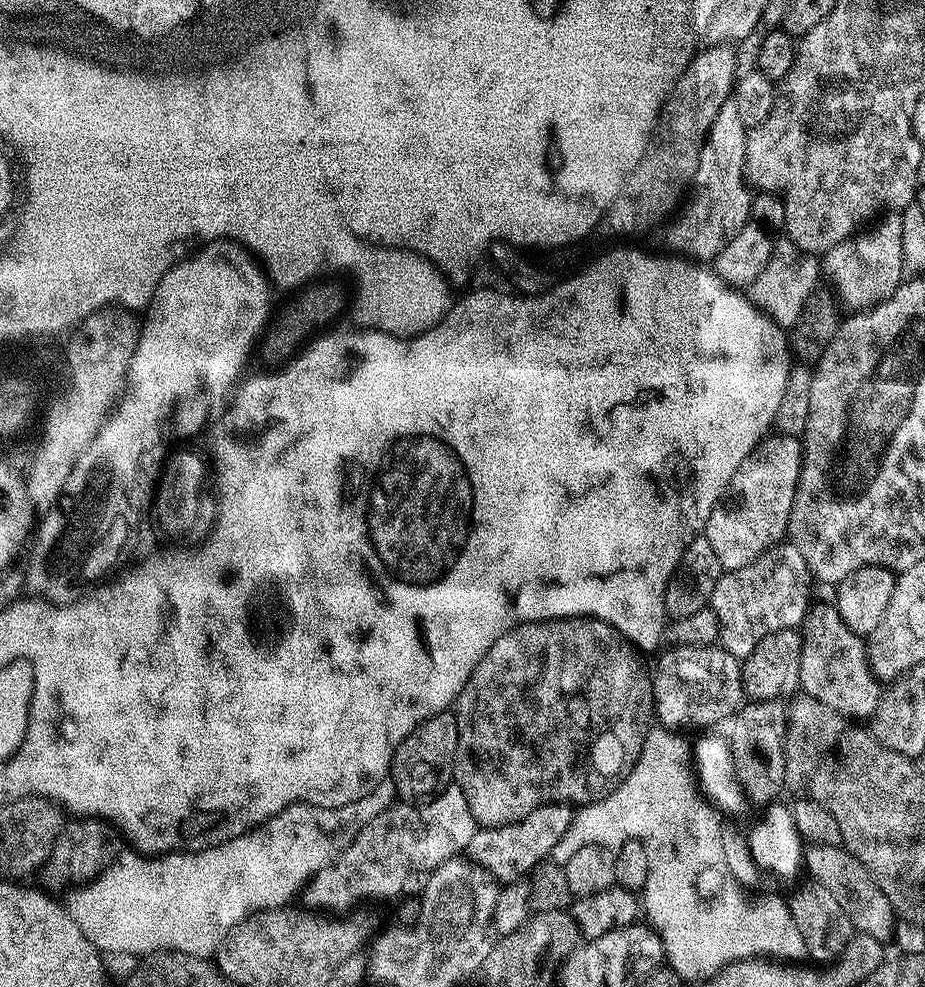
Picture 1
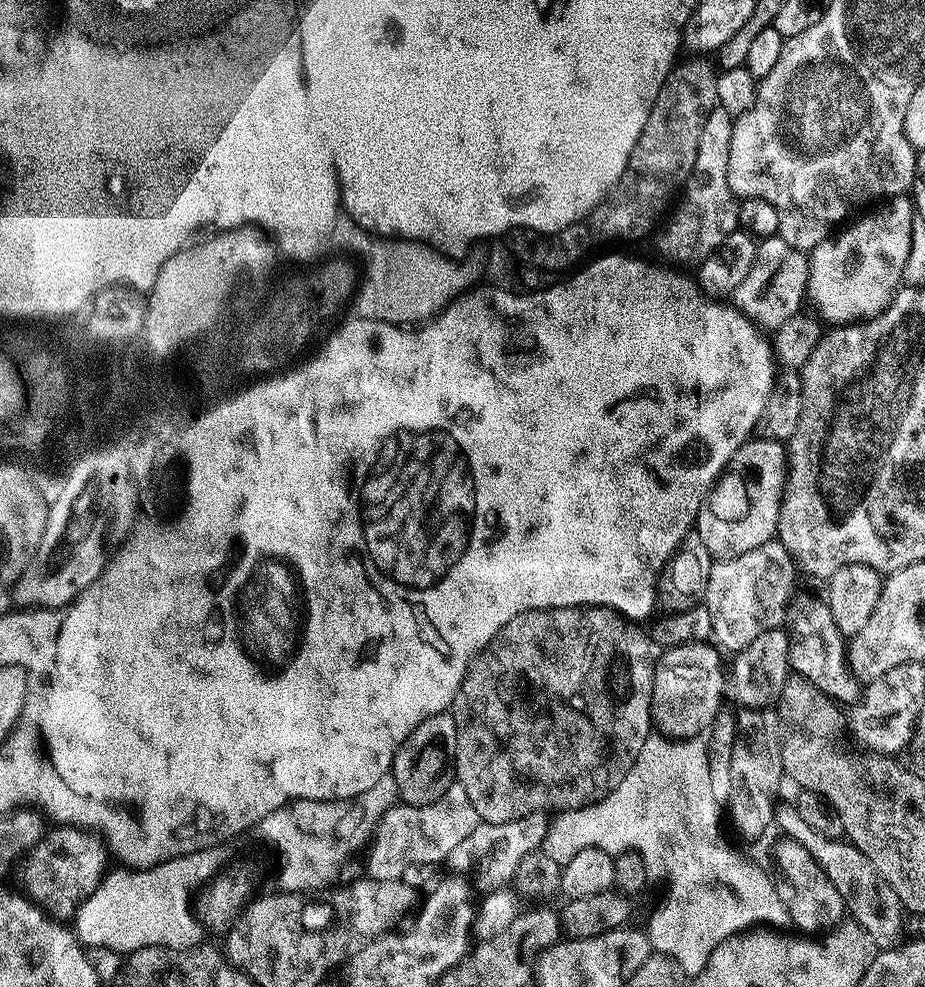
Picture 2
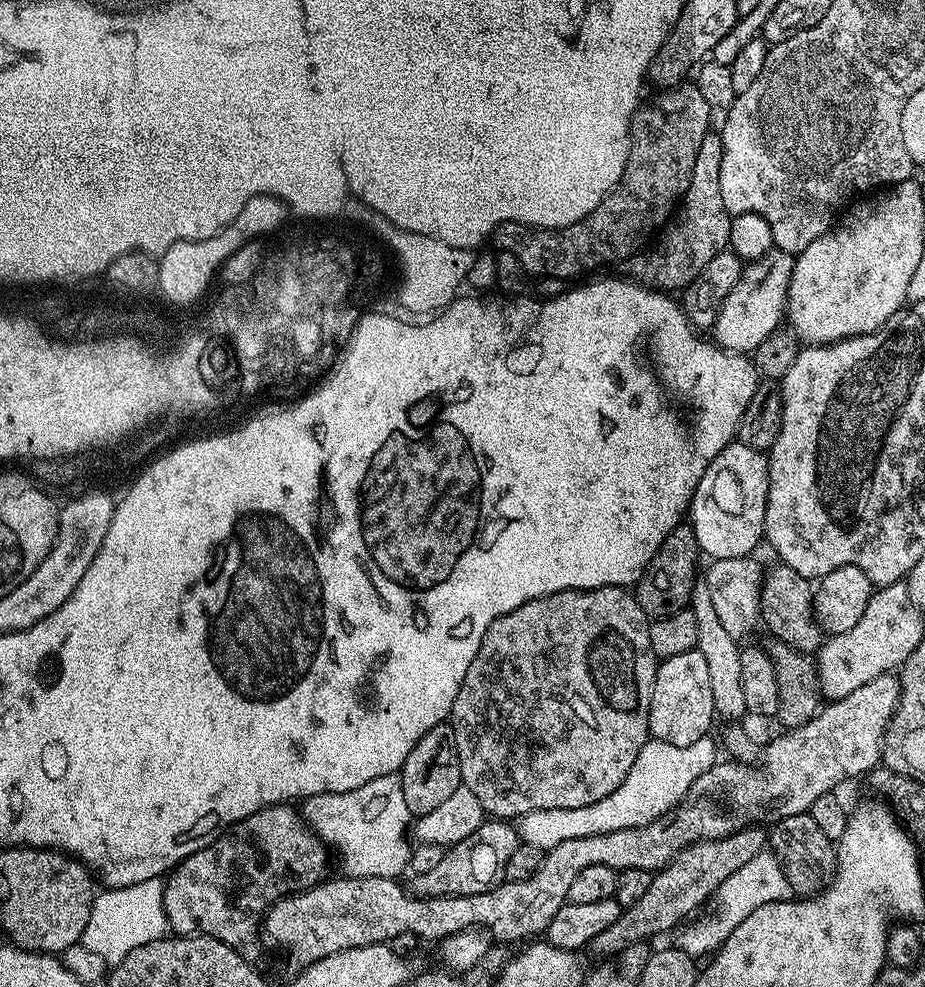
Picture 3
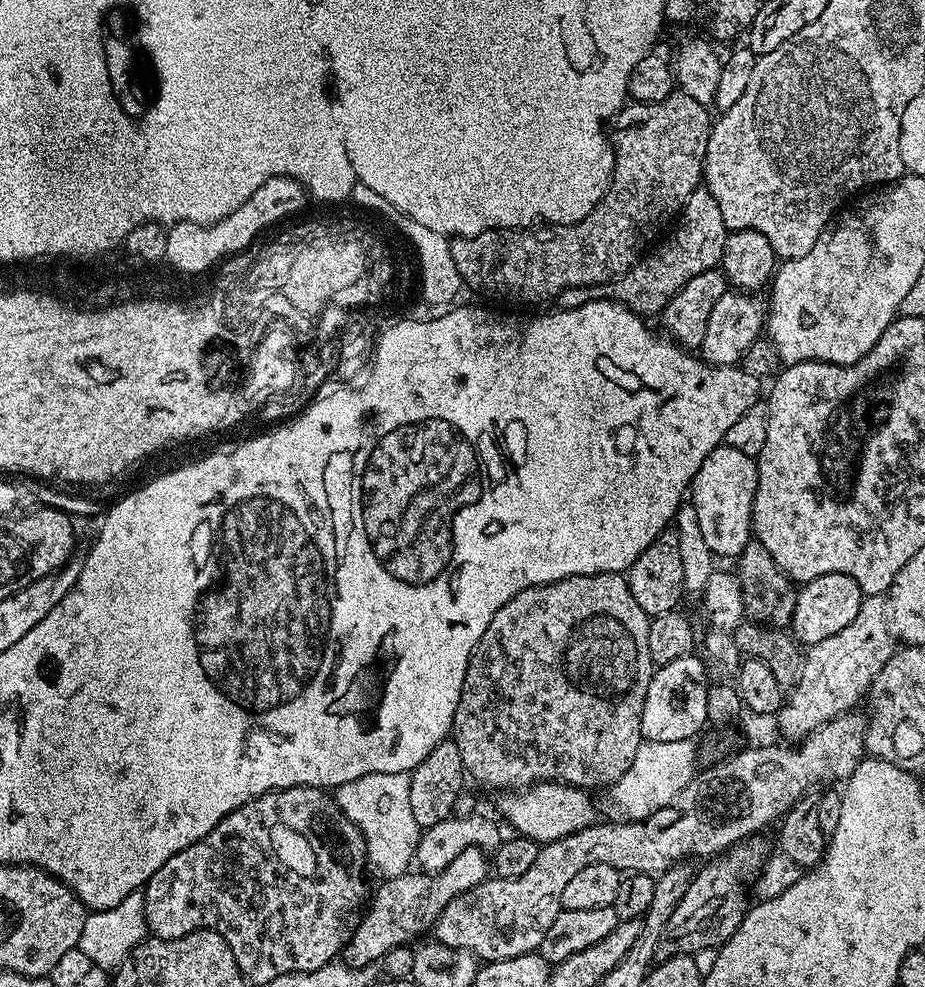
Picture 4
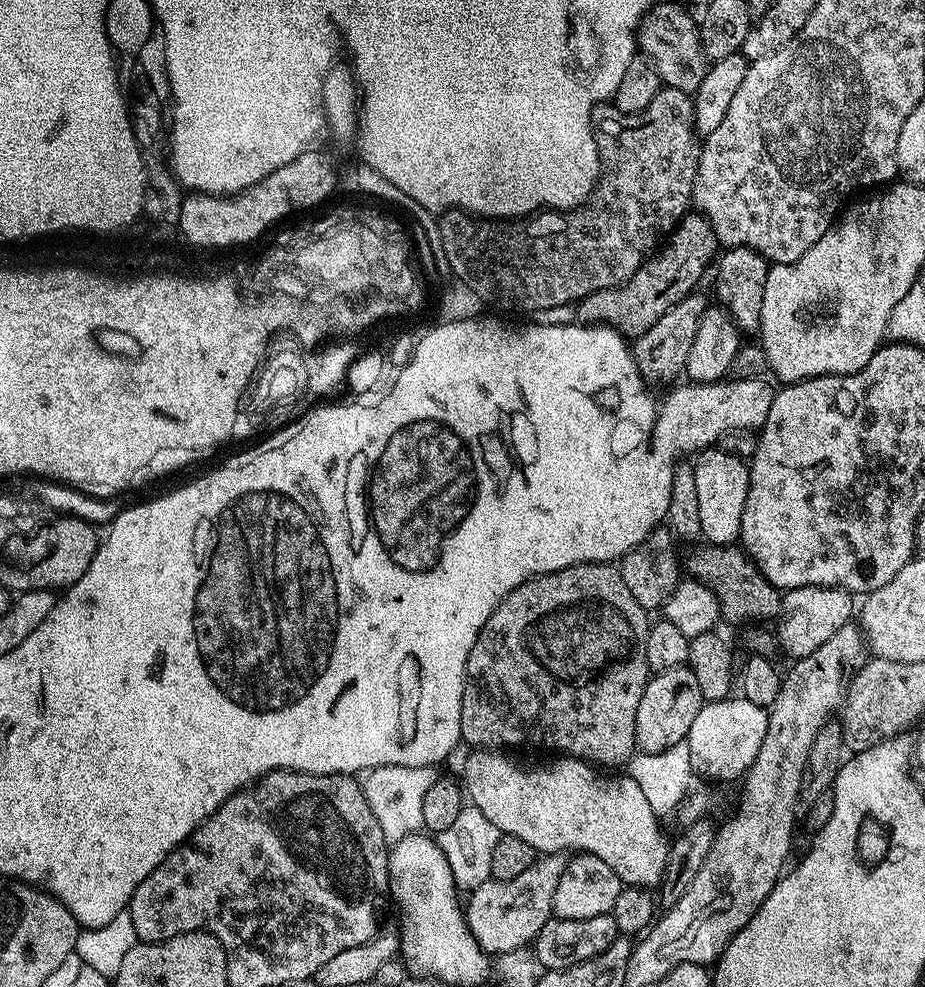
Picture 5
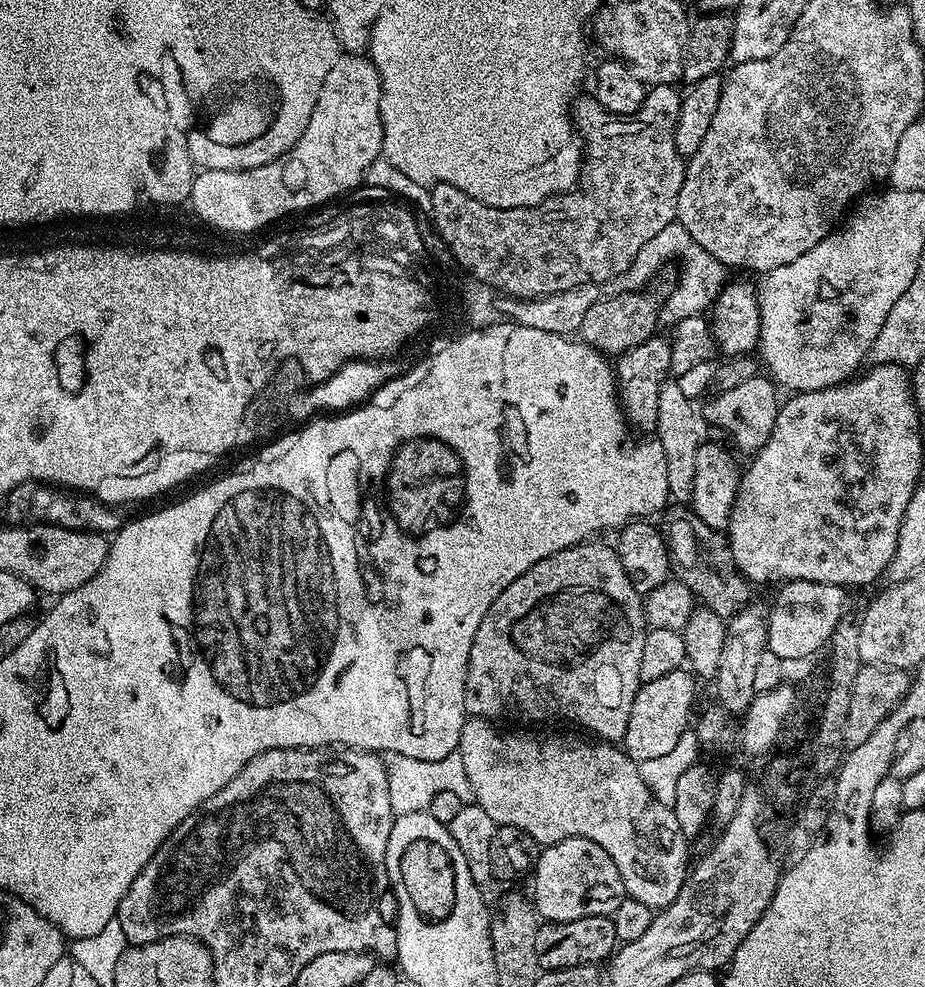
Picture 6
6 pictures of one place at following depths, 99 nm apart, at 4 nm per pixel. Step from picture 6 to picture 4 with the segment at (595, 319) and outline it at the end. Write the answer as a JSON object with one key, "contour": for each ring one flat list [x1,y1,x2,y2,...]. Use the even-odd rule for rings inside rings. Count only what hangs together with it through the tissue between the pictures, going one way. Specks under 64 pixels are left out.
{"contour":[[706,186,694,189,680,210,677,222,676,229,664,241,661,239,618,279,609,280,607,284,587,284,585,288,562,290,556,295,556,308,574,310,591,300,611,300,623,304,631,312,639,312,645,318,651,318,655,312,656,315,663,313,670,298,674,298,674,294,678,294,678,290,682,290,682,286,686,286,690,278,717,267,723,261,726,238,730,231,722,218,722,210,718,210,714,194,710,194]]}

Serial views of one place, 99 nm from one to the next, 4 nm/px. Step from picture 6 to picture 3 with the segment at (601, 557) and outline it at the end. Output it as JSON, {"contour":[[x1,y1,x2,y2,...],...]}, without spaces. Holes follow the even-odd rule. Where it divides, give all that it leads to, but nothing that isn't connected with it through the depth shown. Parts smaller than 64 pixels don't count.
{"contour":[[585,588,528,600,510,610,510,614,498,617,488,627,482,638,482,646,478,646,478,654,474,654,474,662,470,662,470,670,466,670,466,678,462,678,458,698,454,698,450,723,454,730,458,762,464,760,460,776,468,776,466,786,472,784,472,788,476,788,475,797,480,796,478,802,484,800,483,804,488,804,488,810,492,808,489,817,494,818,497,812,517,812,519,817,525,816,524,808,531,808,532,811,570,810,590,806,606,798,606,794,614,794,614,790,622,786,626,774,630,774,630,766,634,766,634,758,638,758,642,746,650,739,648,711,658,658,650,646,648,626,649,621,631,591,622,588]]}

